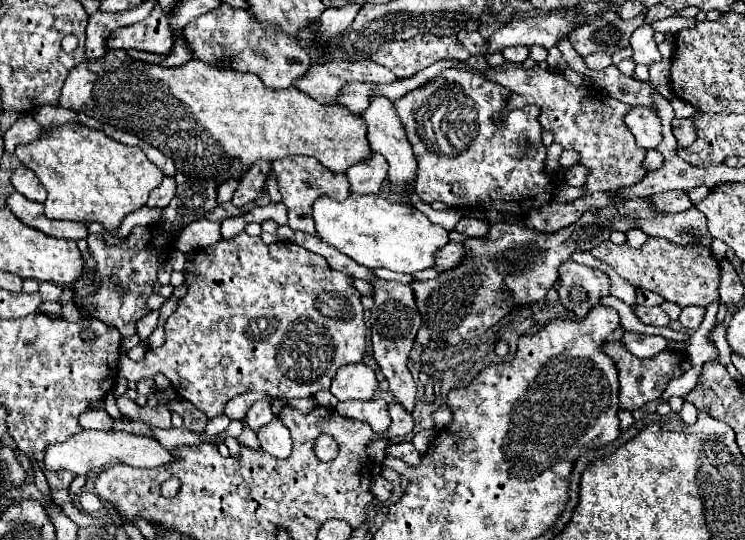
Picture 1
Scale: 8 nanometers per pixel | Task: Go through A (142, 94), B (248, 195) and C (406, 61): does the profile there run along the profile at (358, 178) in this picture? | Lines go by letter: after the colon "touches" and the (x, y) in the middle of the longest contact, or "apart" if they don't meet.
A: touches (357, 162)
B: apart
C: apart

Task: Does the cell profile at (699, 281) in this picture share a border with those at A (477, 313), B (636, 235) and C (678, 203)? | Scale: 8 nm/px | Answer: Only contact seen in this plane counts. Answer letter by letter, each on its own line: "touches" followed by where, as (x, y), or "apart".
A: touches (679, 244)
B: touches (639, 247)
C: apart

